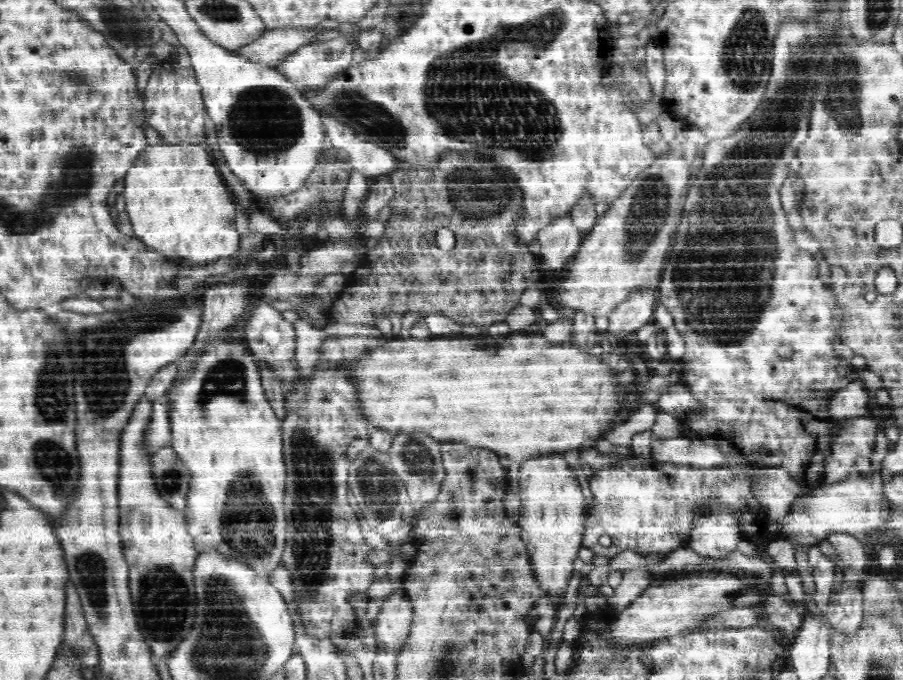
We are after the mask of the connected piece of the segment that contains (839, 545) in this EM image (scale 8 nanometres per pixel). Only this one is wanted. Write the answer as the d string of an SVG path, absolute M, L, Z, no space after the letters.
M846 533L831 534L826 539L838 553L837 558L840 559L844 586L861 590L862 584L868 578L864 568L873 561L873 558L864 551L863 542Z

